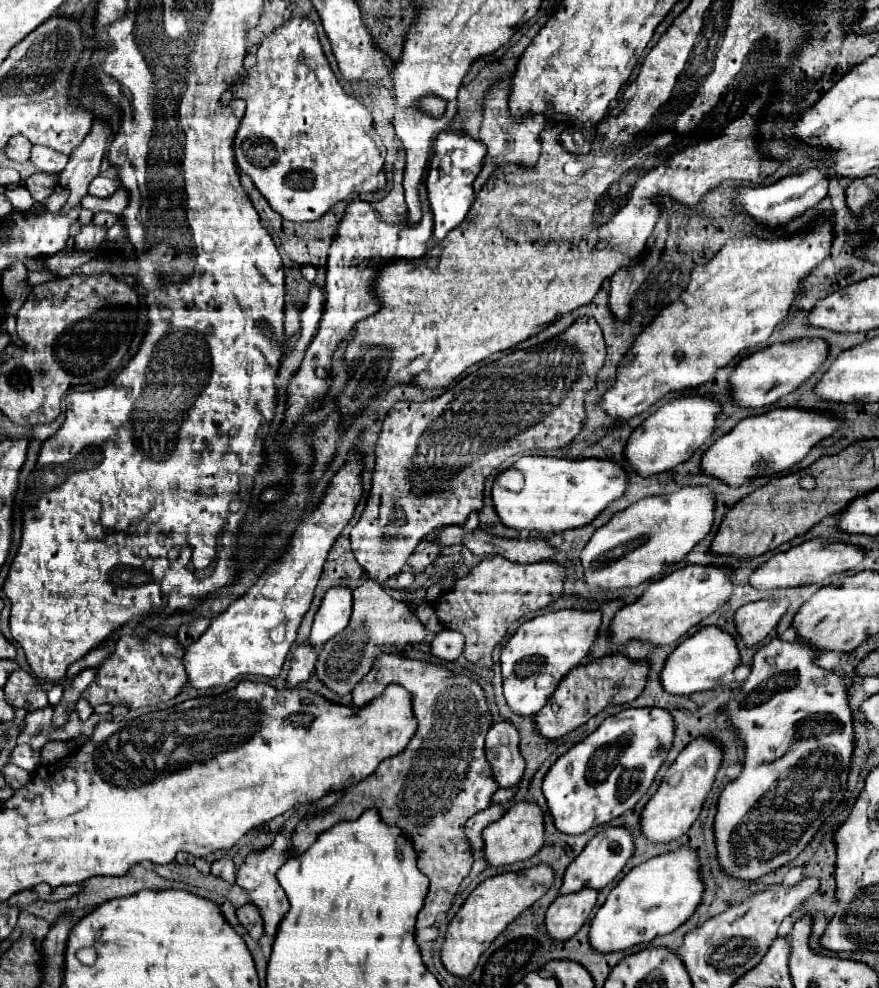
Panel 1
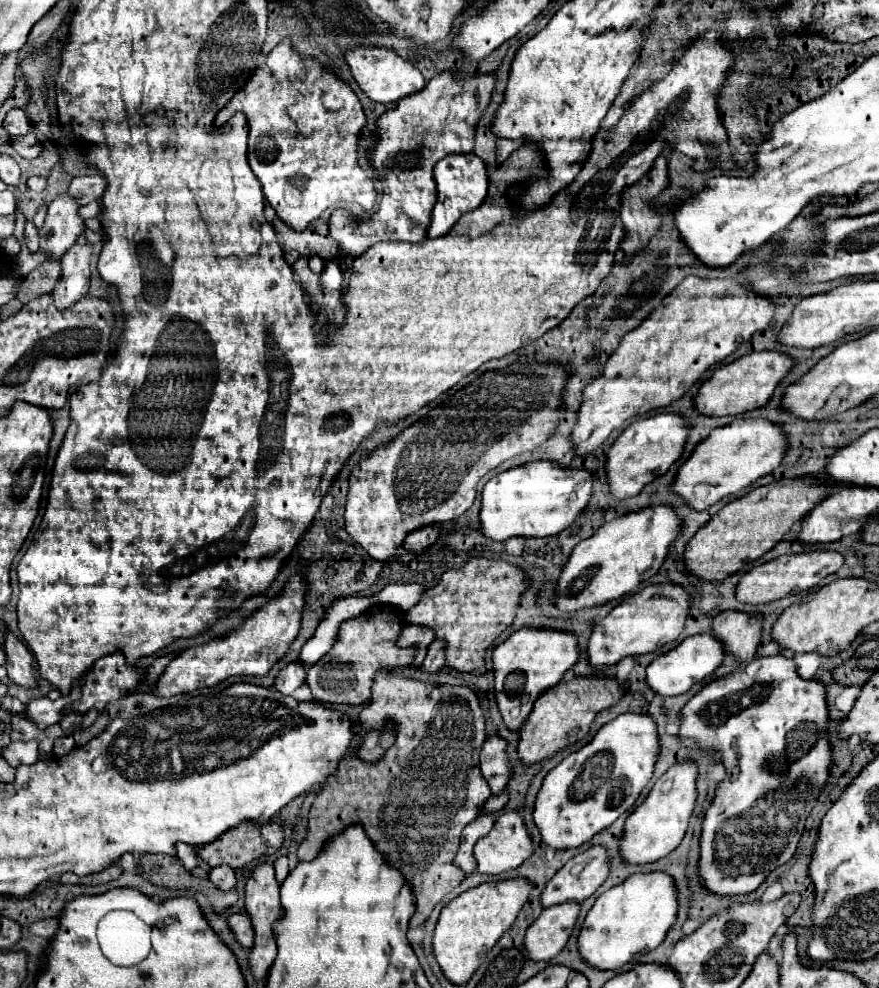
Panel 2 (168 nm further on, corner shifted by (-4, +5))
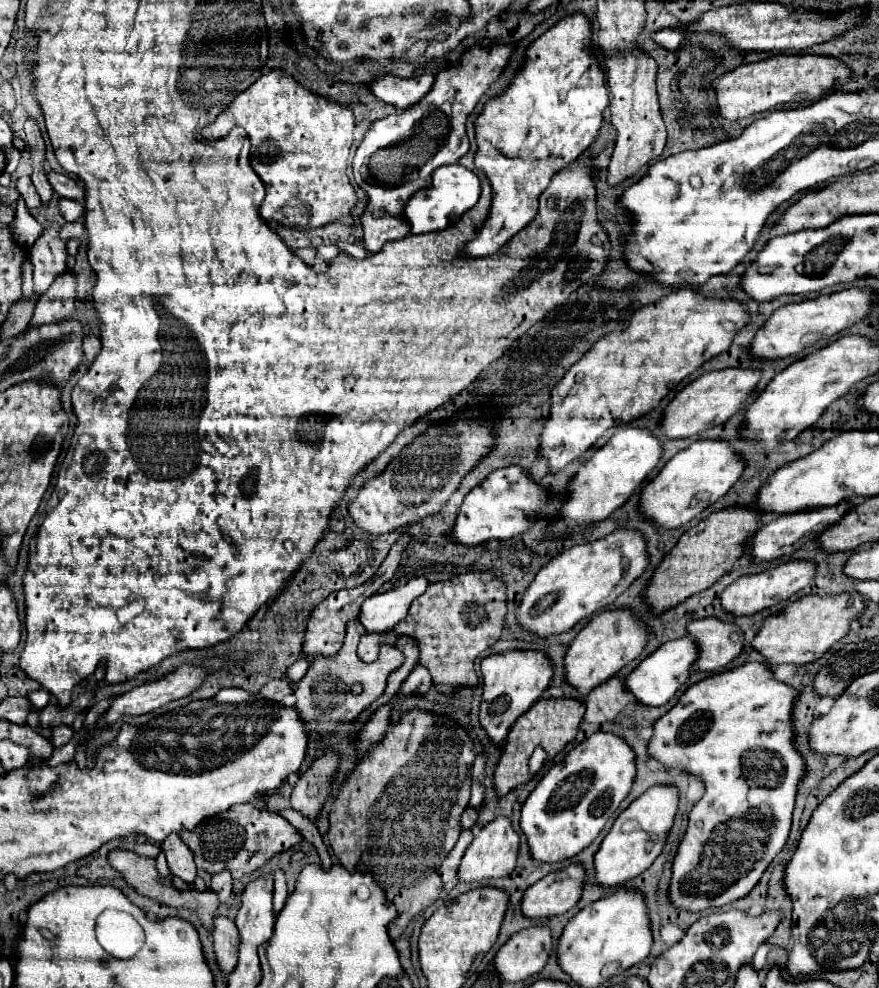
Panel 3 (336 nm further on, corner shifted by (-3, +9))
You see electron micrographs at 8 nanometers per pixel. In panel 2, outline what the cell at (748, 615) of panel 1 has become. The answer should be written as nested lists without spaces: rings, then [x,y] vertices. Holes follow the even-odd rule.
[[[726,610],[714,616],[712,634],[724,644],[728,656],[734,656],[738,664],[748,664],[760,644],[762,622],[744,612]]]

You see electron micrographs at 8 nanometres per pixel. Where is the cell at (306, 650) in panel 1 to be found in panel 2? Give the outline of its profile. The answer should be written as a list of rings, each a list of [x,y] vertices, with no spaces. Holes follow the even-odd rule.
[[[292,662],[290,666],[282,668],[274,680],[274,690],[278,690],[284,696],[290,696],[298,686],[304,684],[306,668],[300,662]]]

